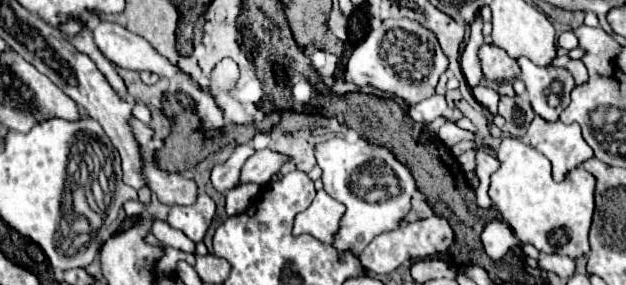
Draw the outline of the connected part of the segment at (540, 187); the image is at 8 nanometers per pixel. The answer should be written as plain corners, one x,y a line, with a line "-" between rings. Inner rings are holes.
503,137
497,159
501,165
491,175
489,197
513,227
515,237
521,243
535,245
543,253
567,255
571,259
587,255
589,227
595,209
595,177
583,169
573,169
557,183
551,179
551,163
547,163
547,157
515,137

